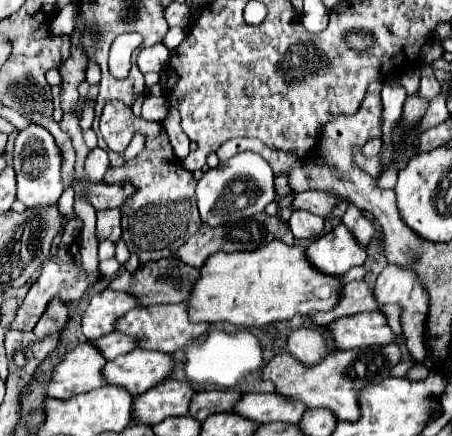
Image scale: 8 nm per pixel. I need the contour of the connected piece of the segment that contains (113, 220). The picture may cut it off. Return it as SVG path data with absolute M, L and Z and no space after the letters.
M106 208L106 210L98 210L96 212L98 220L96 220L96 240L104 242L118 242L120 240L120 208Z

